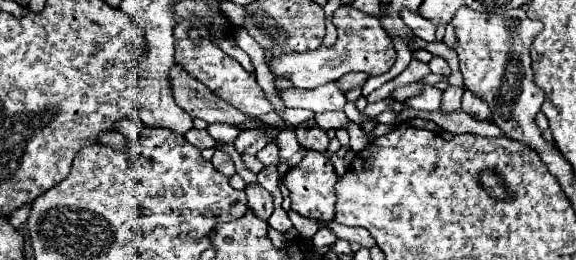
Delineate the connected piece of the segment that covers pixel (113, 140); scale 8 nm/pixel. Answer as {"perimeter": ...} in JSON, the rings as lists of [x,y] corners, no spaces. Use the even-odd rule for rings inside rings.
{"perimeter":[[[109,130],[107,134],[103,132],[103,134],[99,136],[99,140],[101,140],[101,144],[113,146],[113,148],[117,148],[117,150],[125,150],[125,148],[127,148],[127,140],[125,140],[125,136],[119,134],[119,132],[113,132],[113,130]]]}

